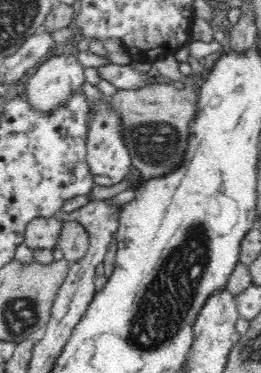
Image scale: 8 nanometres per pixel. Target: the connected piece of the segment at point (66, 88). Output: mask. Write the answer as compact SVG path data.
M77 46L61 56L49 58L37 68L27 86L29 104L39 112L53 112L71 100L71 94L85 84L85 70L77 60Z

